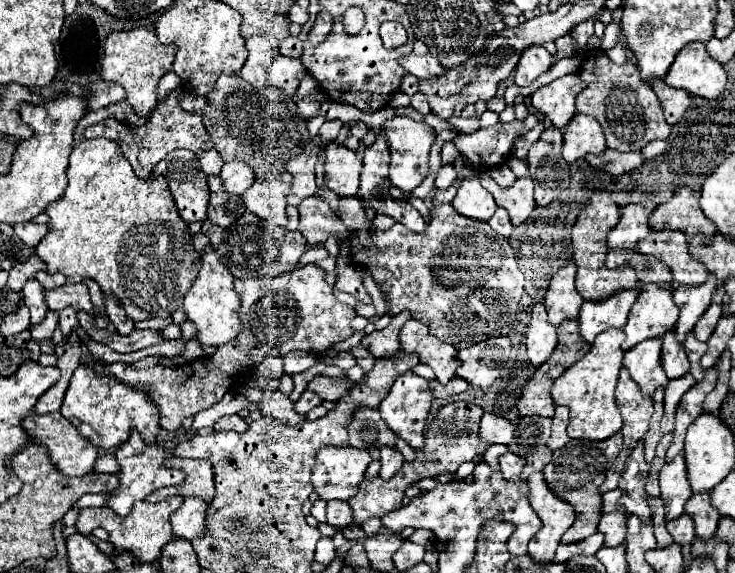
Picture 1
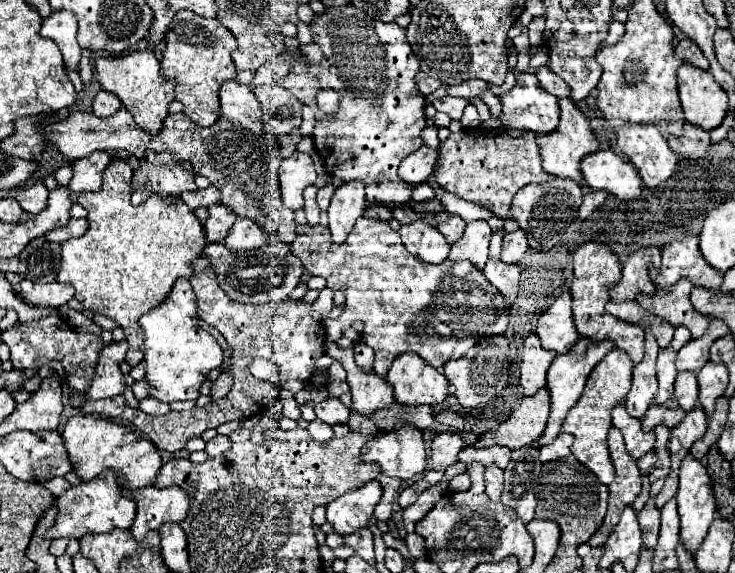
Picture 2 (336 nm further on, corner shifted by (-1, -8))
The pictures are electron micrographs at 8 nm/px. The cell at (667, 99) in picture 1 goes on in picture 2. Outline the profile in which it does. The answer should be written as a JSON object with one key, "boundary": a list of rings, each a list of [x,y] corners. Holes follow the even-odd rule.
{"boundary":[[[686,123],[684,135],[670,137],[668,145],[682,159],[702,159],[710,151],[710,135],[704,129],[698,129],[694,125]]]}

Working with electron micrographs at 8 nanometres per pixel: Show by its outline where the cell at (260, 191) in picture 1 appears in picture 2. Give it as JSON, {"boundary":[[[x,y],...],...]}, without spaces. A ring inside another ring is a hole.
{"boundary":[[[236,219],[234,227],[230,229],[228,237],[224,239],[224,245],[228,251],[248,251],[248,249],[256,249],[270,243],[270,237],[264,233],[264,229],[260,229],[260,225],[256,225],[250,219]]]}

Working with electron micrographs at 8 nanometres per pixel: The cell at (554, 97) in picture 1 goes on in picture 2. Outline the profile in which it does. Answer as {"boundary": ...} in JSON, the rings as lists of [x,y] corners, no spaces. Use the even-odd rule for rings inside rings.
{"boundary":[[[560,97],[558,99],[560,105],[560,125],[556,131],[548,133],[548,135],[536,135],[538,141],[538,149],[540,149],[540,157],[542,157],[542,169],[554,177],[562,177],[562,179],[572,179],[576,181],[580,187],[586,185],[586,181],[582,181],[582,173],[580,173],[580,161],[582,157],[598,151],[598,141],[594,137],[594,133],[588,127],[588,119],[584,117],[584,113],[570,101]]]}

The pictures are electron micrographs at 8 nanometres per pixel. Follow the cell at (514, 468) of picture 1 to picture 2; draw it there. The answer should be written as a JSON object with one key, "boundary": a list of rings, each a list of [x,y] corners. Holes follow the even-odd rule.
{"boundary":[[[488,465],[486,471],[484,471],[484,483],[486,483],[486,495],[492,501],[500,501],[502,483],[504,483],[504,471],[498,469],[496,465]]]}

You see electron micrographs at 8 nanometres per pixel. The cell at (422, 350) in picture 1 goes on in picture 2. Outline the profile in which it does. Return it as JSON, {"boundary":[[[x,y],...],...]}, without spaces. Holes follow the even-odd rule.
{"boundary":[[[416,353],[398,357],[386,381],[394,389],[394,399],[402,405],[440,405],[448,397],[448,381],[442,371],[426,365]]]}

